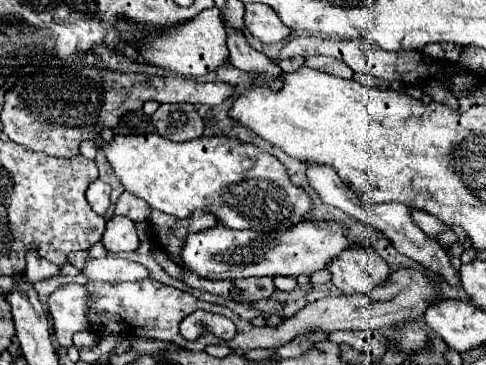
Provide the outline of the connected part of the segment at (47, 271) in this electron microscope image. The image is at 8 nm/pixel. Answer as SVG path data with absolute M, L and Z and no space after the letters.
M31 250L26 255L27 279L30 282L40 282L46 278L54 278L60 276L58 266L54 266L52 262L46 262L44 258L38 258L36 250Z

